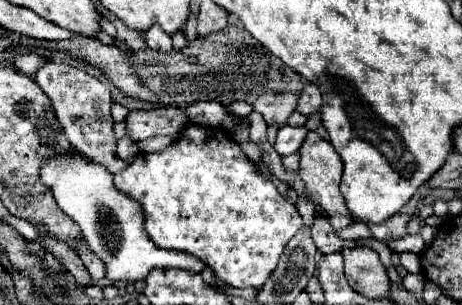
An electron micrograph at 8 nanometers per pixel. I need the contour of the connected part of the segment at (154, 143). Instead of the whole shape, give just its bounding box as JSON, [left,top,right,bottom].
[137,136,175,152]

